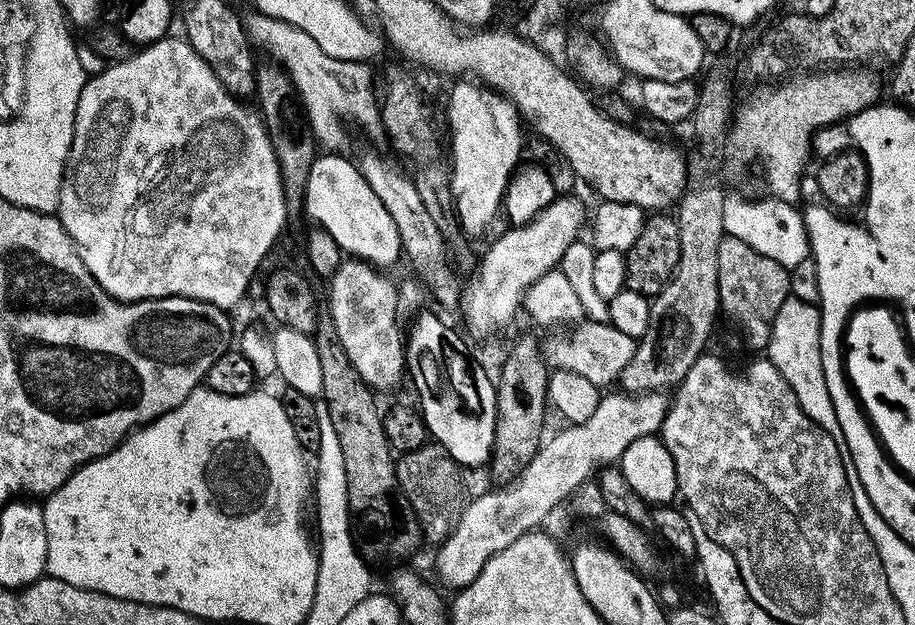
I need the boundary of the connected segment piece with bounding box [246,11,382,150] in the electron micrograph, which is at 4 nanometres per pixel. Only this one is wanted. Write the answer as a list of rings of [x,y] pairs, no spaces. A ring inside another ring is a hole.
[[[253,11],[252,17],[247,17],[246,27],[248,39],[252,41],[257,49],[269,52],[271,59],[279,64],[288,77],[294,82],[296,93],[300,95],[300,103],[304,106],[304,115],[308,118],[308,124],[312,127],[312,132],[316,135],[317,145],[326,147],[328,150],[340,150],[344,144],[344,120],[353,120],[356,124],[361,124],[368,132],[381,131],[381,105],[378,103],[378,92],[372,89],[372,72],[367,63],[354,60],[339,60],[330,58],[310,34],[304,30],[298,30],[296,26],[290,26],[278,18],[264,16],[260,12]]]

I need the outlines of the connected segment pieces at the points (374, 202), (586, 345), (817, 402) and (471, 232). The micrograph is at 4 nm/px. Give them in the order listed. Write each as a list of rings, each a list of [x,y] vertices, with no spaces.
[[[344,154],[317,155],[314,166],[310,166],[310,178],[304,187],[303,215],[309,216],[315,227],[326,229],[330,238],[338,242],[341,252],[388,270],[402,256],[398,226],[394,226],[394,218],[390,218],[386,206],[378,202],[378,194],[362,178],[359,167],[340,155]]]
[[[581,321],[564,336],[554,336],[543,343],[543,356],[551,369],[582,374],[588,382],[599,388],[609,387],[619,379],[619,376],[633,360],[636,353],[637,339],[627,336],[611,323],[594,323]]]
[[[789,294],[786,302],[782,302],[782,310],[778,310],[778,318],[774,318],[772,341],[766,349],[767,359],[790,382],[790,390],[798,398],[802,410],[838,446],[838,450],[847,453],[846,438],[842,434],[842,426],[838,426],[838,414],[834,414],[834,402],[830,398],[830,390],[826,390],[826,374],[822,370],[822,354],[820,353],[820,310],[817,305],[802,301]]]
[[[476,82],[453,84],[456,85],[448,96],[448,128],[452,131],[451,186],[463,233],[472,238],[482,235],[491,226],[496,211],[501,211],[508,181],[521,163],[525,129],[516,107],[500,93]]]

